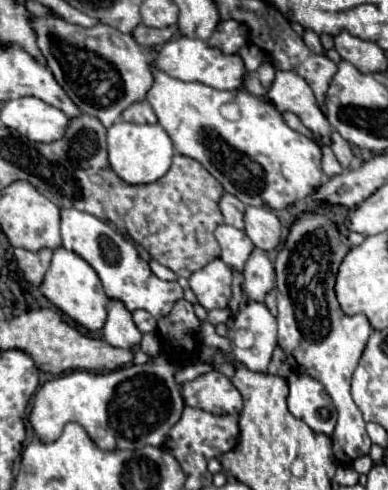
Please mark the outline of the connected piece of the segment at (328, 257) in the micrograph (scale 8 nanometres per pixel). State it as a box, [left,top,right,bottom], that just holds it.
[275,212,371,464]

